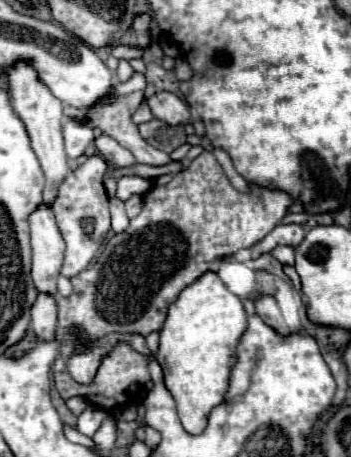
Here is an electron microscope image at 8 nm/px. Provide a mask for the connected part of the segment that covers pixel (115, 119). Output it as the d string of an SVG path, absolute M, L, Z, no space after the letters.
M135 73L135 75L133 75L129 81L125 81L125 83L113 85L113 89L111 89L109 95L105 95L105 97L99 99L93 107L87 109L87 121L83 121L83 125L87 125L87 127L99 127L101 133L113 137L119 145L123 145L125 149L129 149L129 151L135 155L137 163L165 165L165 163L171 161L169 155L163 153L163 151L159 151L159 149L155 149L155 147L151 147L151 145L139 135L137 125L131 121L133 113L137 111L137 107L141 105L141 101L143 101L143 97L145 97L145 85L147 85L147 81L145 81L145 75L141 75L141 73Z

